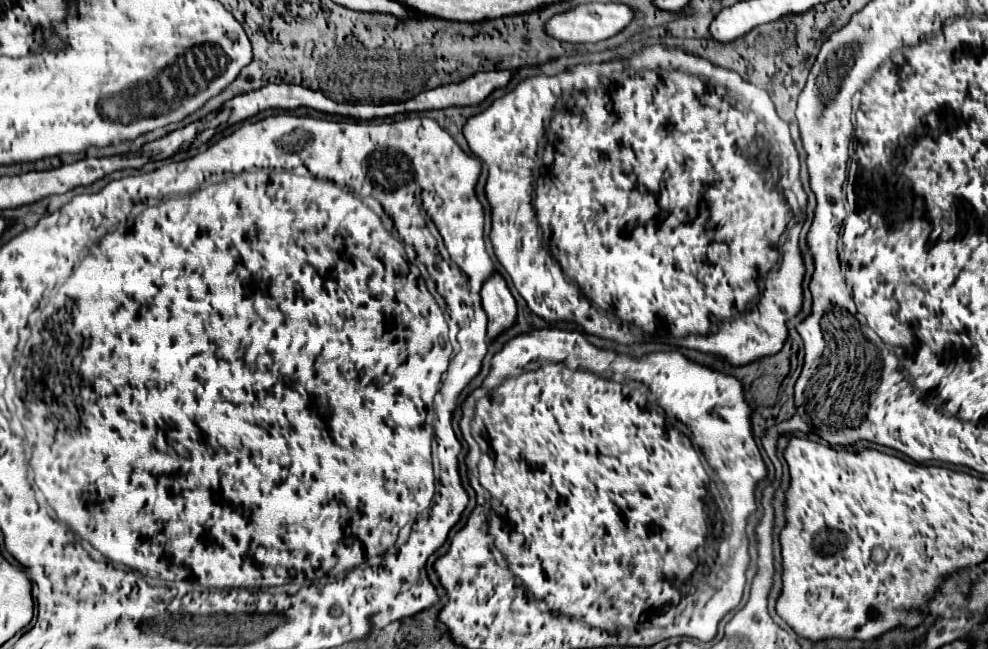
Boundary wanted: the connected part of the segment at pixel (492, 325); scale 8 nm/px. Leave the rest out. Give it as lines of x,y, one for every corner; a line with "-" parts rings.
492,272
482,286
482,306
488,314
488,338
496,338
516,320
516,300
498,272

